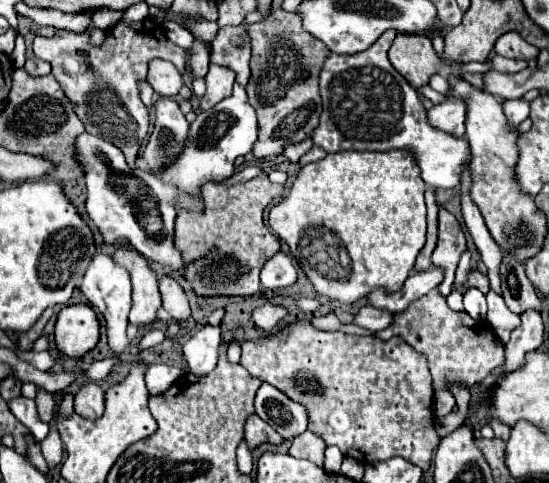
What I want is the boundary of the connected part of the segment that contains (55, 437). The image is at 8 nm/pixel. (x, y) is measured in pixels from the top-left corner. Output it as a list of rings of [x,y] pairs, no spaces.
[[[50,421],[50,435],[40,443],[40,449],[42,449],[42,455],[48,463],[48,467],[56,467],[60,461],[62,461],[62,455],[64,455],[64,445],[60,441],[60,435],[54,427],[54,421]]]

